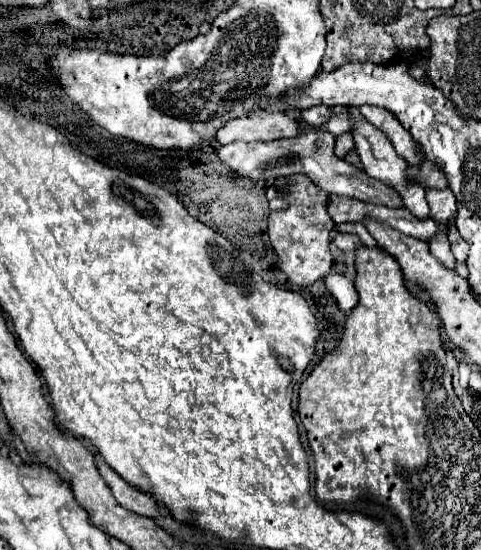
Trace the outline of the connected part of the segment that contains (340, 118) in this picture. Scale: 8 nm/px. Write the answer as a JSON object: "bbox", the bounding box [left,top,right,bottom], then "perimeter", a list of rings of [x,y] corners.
{"bbox":[326,106,350,136],"perimeter":[[[332,106],[330,108],[330,120],[328,120],[326,130],[334,136],[338,136],[342,132],[350,132],[350,118],[346,112],[346,106]]]}

